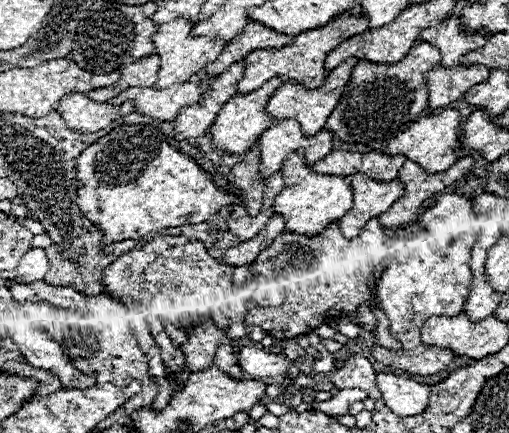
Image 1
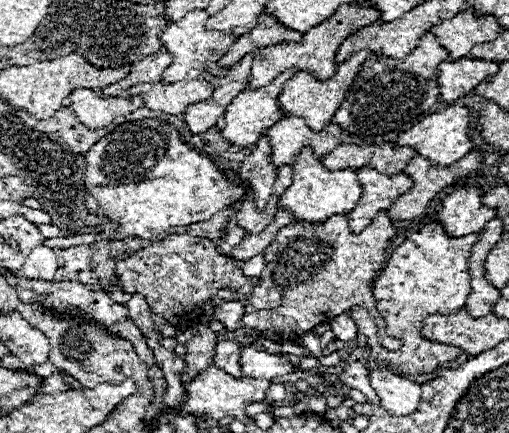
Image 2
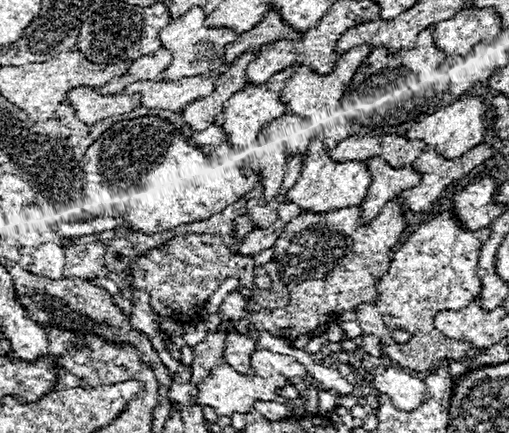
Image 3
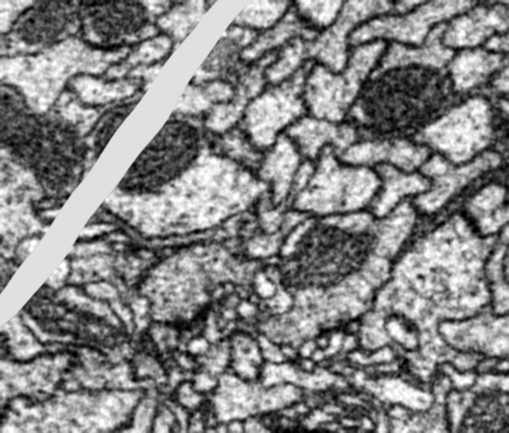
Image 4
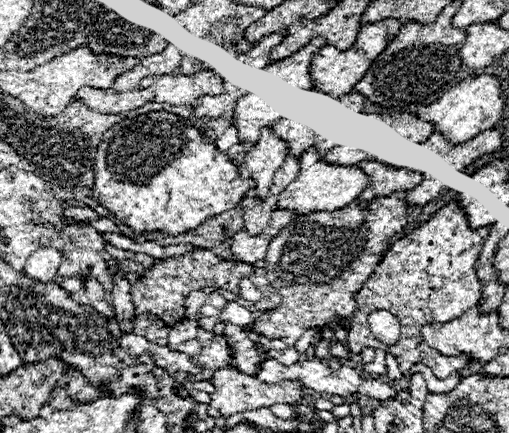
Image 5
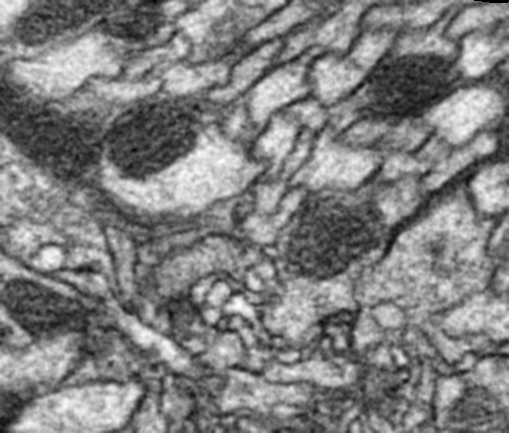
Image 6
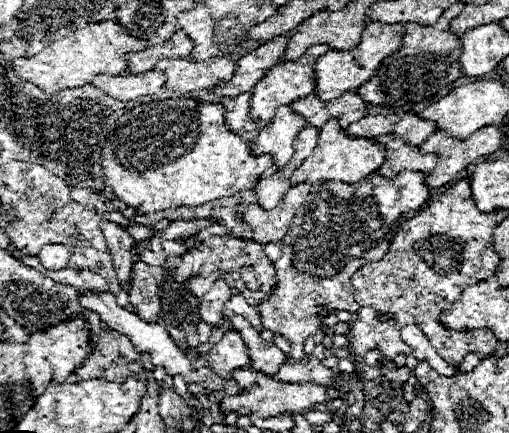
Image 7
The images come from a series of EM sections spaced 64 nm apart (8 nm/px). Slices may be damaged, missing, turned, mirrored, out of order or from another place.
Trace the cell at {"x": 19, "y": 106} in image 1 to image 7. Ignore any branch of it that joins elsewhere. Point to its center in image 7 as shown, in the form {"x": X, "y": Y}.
{"x": 98, "y": 49}

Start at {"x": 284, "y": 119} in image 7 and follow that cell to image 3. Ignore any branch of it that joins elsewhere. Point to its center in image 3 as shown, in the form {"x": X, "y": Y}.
{"x": 269, "y": 159}

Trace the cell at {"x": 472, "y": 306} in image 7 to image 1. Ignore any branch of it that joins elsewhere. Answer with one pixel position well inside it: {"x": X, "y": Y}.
{"x": 475, "y": 341}

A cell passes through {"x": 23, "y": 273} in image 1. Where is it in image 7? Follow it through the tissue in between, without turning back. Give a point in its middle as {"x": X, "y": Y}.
{"x": 52, "y": 257}

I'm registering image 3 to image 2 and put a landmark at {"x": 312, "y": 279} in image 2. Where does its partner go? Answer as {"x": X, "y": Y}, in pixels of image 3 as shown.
{"x": 318, "y": 277}

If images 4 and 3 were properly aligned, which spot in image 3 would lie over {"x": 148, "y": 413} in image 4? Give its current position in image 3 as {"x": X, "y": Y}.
{"x": 148, "y": 406}

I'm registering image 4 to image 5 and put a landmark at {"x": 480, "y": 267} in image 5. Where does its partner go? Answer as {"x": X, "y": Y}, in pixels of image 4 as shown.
{"x": 495, "y": 267}

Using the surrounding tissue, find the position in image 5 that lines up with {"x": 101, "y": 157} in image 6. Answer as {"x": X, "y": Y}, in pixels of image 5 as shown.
{"x": 99, "y": 160}

